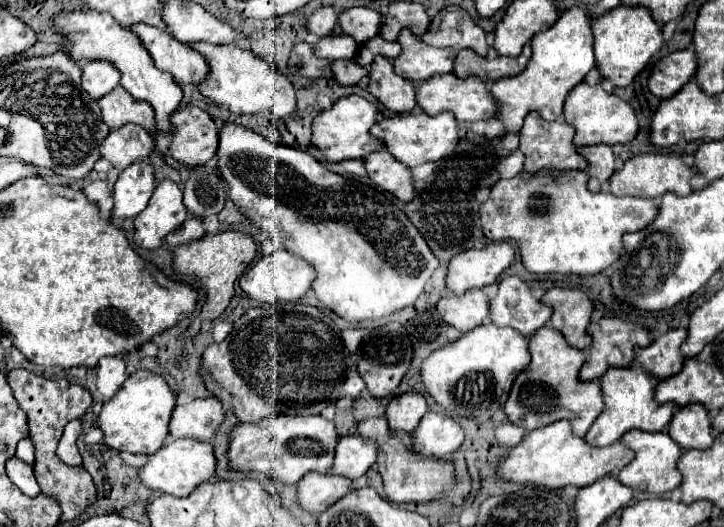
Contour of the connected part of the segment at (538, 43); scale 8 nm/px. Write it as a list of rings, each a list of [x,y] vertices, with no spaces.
[[[584,8],[566,10],[552,28],[536,34],[530,42],[532,58],[524,72],[512,78],[500,78],[488,86],[488,92],[496,100],[498,112],[496,118],[504,124],[506,132],[518,132],[528,112],[538,112],[542,120],[554,122],[562,116],[564,100],[568,92],[584,80],[584,76],[594,68],[596,58],[592,50],[592,32],[590,32],[590,16]]]

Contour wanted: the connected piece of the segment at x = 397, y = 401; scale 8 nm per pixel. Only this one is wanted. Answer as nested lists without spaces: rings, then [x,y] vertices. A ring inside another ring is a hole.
[[[406,392],[400,396],[394,396],[386,406],[386,420],[390,430],[404,430],[414,432],[422,416],[428,412],[426,400],[422,394]]]

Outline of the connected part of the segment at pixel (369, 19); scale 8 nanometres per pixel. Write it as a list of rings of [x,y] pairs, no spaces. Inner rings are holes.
[[[350,8],[340,12],[338,28],[352,36],[358,44],[378,36],[380,30],[380,12],[372,8]]]

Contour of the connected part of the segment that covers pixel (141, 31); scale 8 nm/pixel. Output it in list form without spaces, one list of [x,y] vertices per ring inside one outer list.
[[[134,24],[130,30],[140,38],[156,68],[172,74],[178,84],[198,84],[208,74],[208,64],[204,64],[204,58],[188,44],[178,42],[166,30],[148,24]]]

